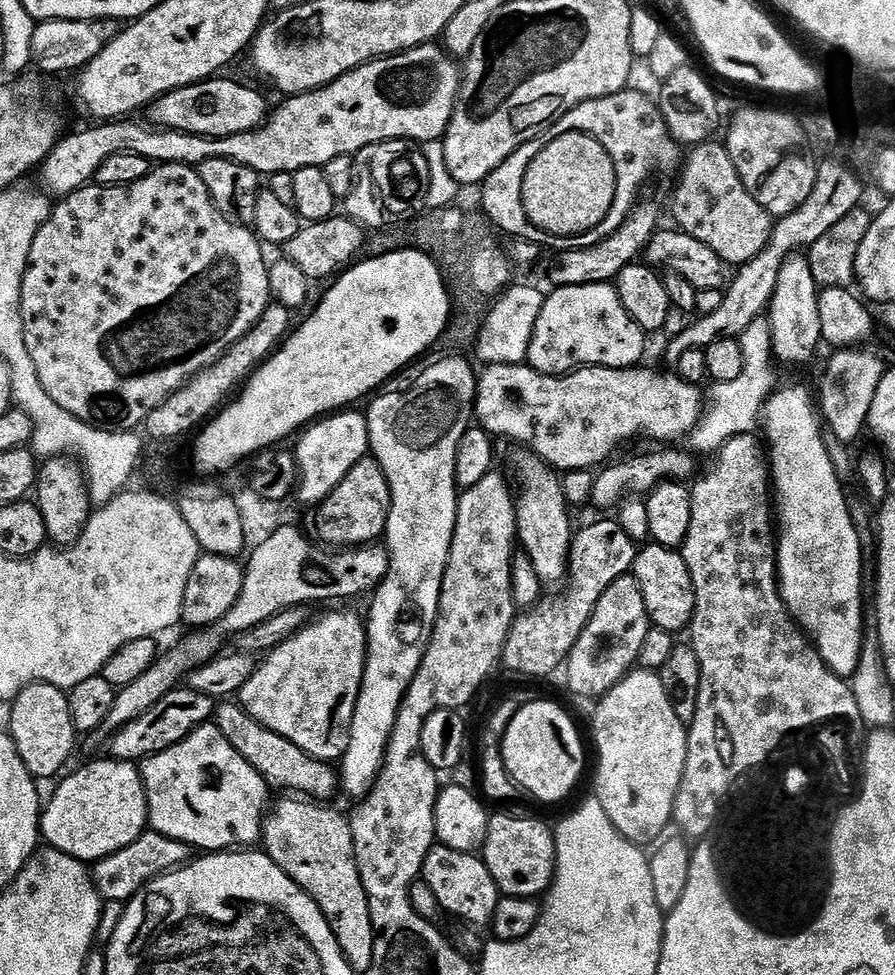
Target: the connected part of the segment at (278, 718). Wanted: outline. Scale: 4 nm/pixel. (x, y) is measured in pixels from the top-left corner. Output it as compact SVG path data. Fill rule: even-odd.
M332 612L319 620L320 617L263 657L264 665L239 685L238 703L262 726L274 730L274 734L282 734L282 738L306 750L306 754L321 762L340 762L348 749L348 733L352 730L360 683L364 680L368 633L365 621L361 617L359 620L352 612Z

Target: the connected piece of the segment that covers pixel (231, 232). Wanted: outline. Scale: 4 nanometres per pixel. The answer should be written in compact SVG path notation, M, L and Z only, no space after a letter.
M160 164L133 184L121 184L118 188L85 186L63 197L59 203L53 207L50 218L34 238L22 282L20 313L26 350L30 350L32 359L30 368L42 382L46 394L50 394L50 398L54 398L62 410L74 414L74 418L113 432L131 432L139 429L148 415L159 404L166 402L166 398L170 398L170 394L177 392L193 376L220 359L256 325L258 318L262 318L269 304L273 303L268 277L269 261L264 260L265 249L255 231L235 219L223 216L214 206L199 171L186 164Z

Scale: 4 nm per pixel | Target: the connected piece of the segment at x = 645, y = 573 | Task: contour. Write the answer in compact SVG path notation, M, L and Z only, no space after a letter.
M653 542L645 543L637 551L631 575L635 576L638 586L642 586L642 598L646 598L648 618L655 627L680 634L683 628L685 631L691 625L696 609L696 591L694 578L690 578L690 570L684 561L683 551Z

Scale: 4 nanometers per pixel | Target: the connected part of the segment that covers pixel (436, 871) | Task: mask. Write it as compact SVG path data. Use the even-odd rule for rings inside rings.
M437 843L430 854L426 854L422 878L430 890L434 890L434 898L440 903L441 909L456 916L452 918L472 926L491 925L492 915L502 899L502 893L479 855L450 850L444 844Z

